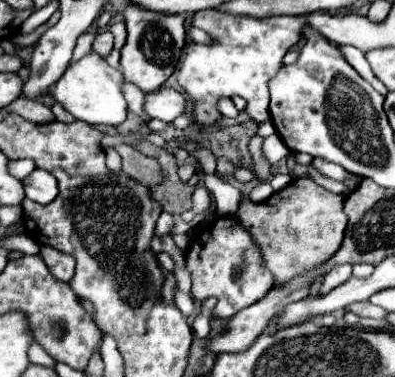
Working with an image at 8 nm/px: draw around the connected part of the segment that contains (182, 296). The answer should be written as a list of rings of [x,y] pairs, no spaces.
[[[178,287],[174,291],[174,303],[178,305],[178,309],[188,317],[188,315],[192,315],[192,311],[194,311],[194,301],[192,301],[192,295],[190,293],[182,292]]]

